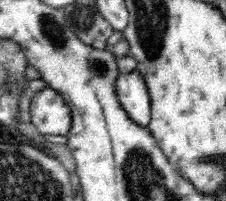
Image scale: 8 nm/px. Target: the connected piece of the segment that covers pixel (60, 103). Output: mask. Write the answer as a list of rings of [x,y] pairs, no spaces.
[[[50,87],[30,94],[31,124],[43,135],[66,136],[72,128],[72,115],[65,100]]]

